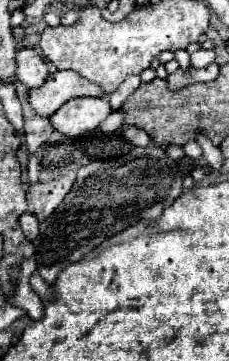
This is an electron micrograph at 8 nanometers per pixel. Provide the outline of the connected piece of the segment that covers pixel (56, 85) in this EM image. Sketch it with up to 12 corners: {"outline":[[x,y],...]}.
{"outline":[[58,70],[30,90],[40,116],[80,96],[106,96],[74,70]]}

